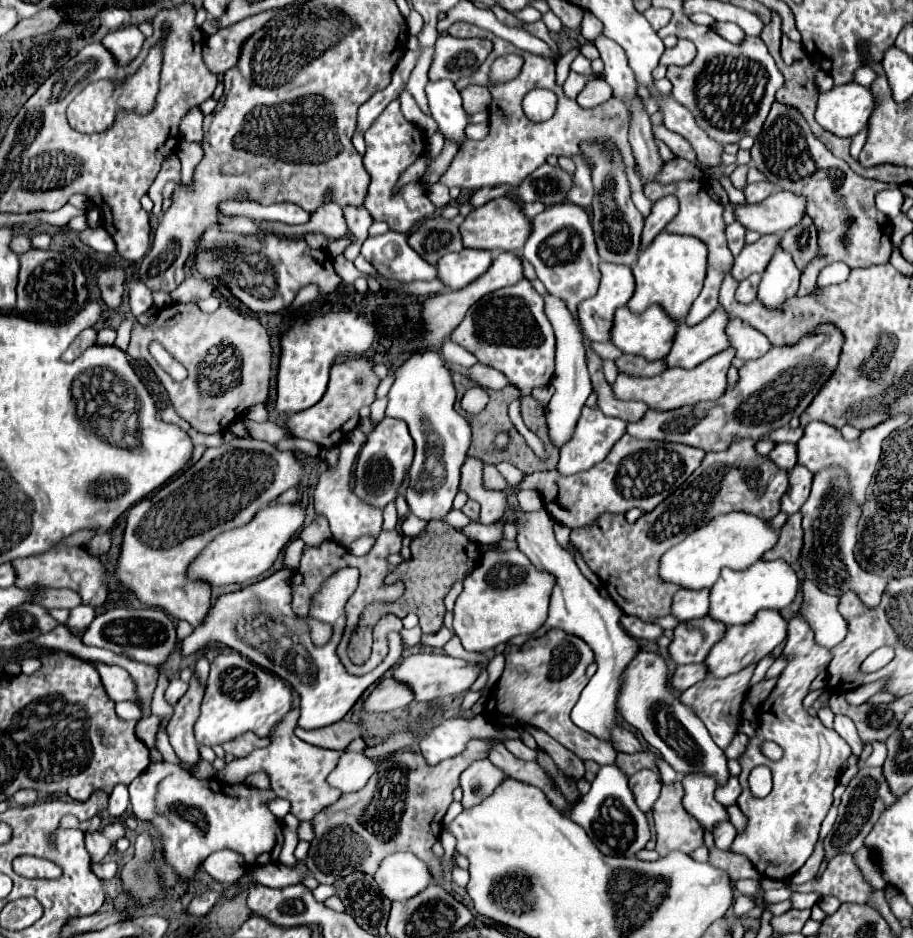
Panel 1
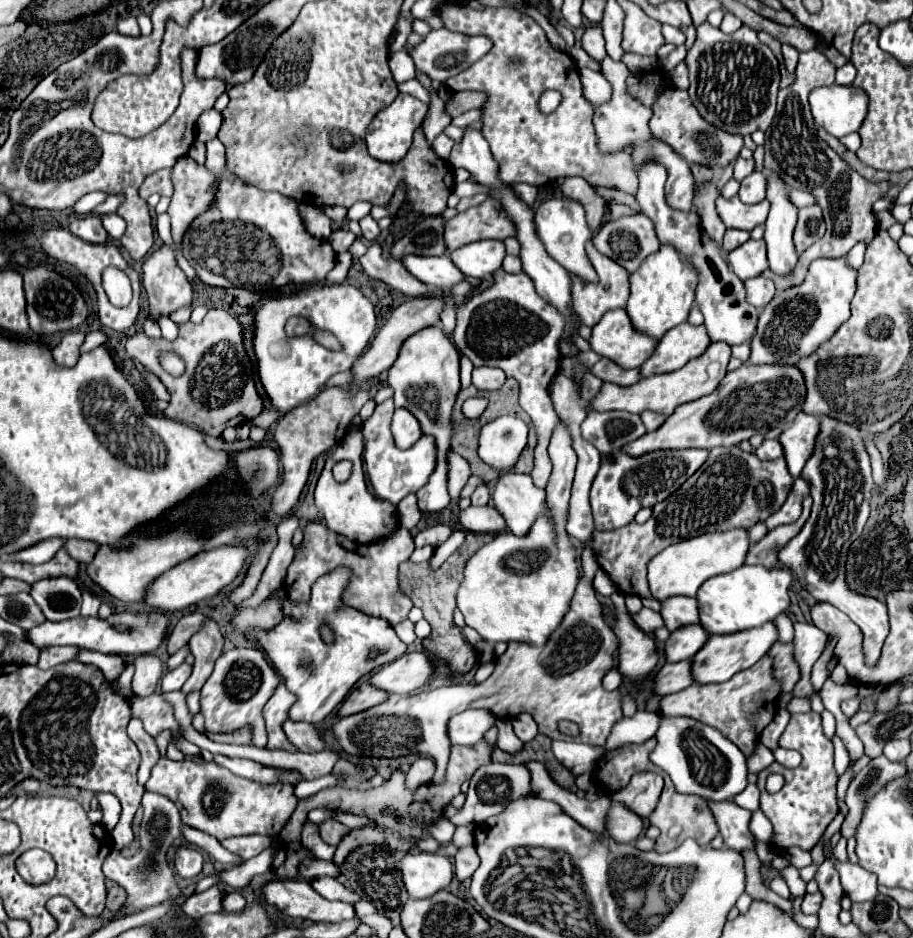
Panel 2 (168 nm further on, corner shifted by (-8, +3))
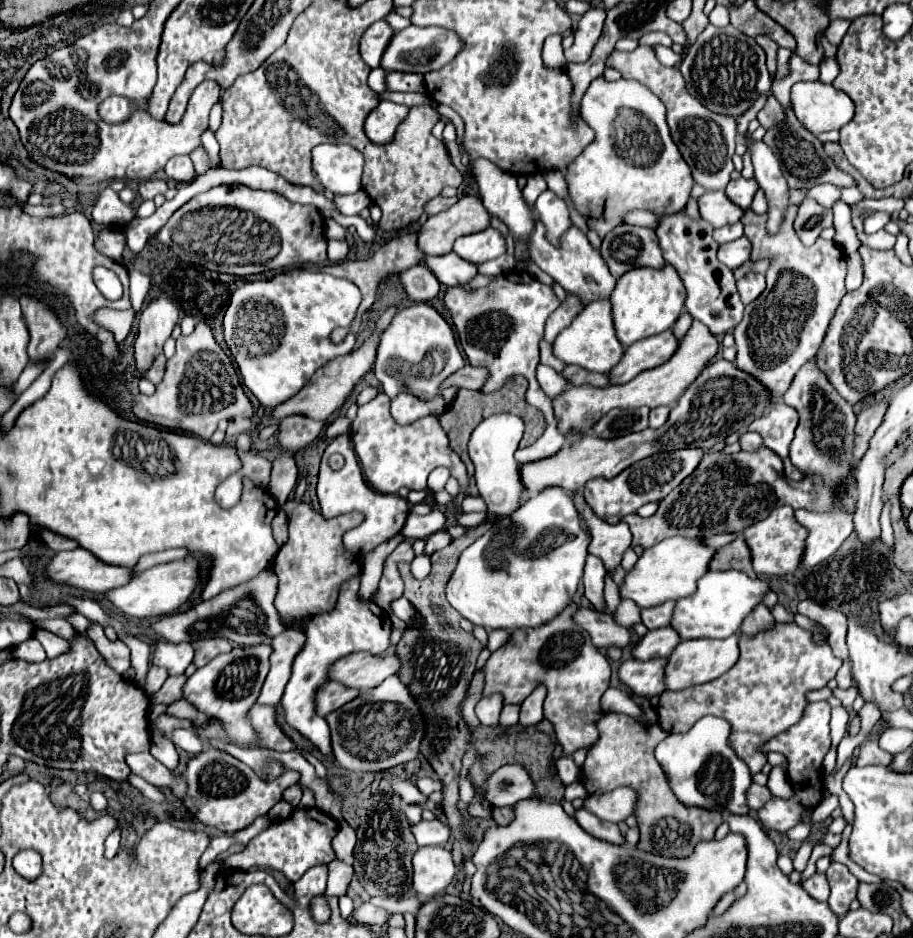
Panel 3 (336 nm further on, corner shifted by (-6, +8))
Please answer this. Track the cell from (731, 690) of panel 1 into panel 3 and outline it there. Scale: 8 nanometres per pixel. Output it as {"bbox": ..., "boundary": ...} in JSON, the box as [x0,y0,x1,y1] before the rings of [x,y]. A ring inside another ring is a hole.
{"bbox":[657,624,843,774],"boundary":[[[779,624],[755,638],[741,638],[739,646],[741,656],[737,664],[717,680],[679,692],[663,692],[657,702],[657,716],[665,732],[683,732],[707,714],[727,720],[733,728],[733,750],[749,766],[751,774],[757,774],[765,764],[765,752],[761,746],[791,724],[799,722],[803,708],[807,706],[805,694],[823,688],[831,678],[835,678],[843,662],[833,656],[829,644],[817,646],[811,632],[797,624]]]}

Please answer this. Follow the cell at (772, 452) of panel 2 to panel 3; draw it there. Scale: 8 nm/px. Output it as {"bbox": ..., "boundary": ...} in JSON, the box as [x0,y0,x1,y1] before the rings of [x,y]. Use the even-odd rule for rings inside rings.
{"bbox":[739,432,763,452],"boundary":[[[745,432],[739,442],[741,442],[741,448],[747,452],[755,452],[755,448],[763,446],[763,438],[757,432]]]}

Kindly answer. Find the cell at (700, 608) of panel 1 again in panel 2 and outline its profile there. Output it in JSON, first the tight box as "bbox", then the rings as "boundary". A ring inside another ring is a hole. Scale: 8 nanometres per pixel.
{"bbox":[661,597,697,631],"boundary":[[[669,597],[661,605],[661,617],[669,631],[697,623],[697,601],[693,597]]]}

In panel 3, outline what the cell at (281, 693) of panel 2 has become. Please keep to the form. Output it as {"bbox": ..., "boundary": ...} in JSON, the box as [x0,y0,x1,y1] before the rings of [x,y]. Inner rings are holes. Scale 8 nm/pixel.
{"bbox":[259,628,305,706],"boundary":[[[287,628],[285,632],[281,632],[279,636],[275,636],[271,640],[273,646],[273,654],[271,654],[271,670],[267,674],[267,680],[263,684],[261,696],[259,696],[259,704],[267,704],[267,706],[277,706],[281,702],[285,684],[291,676],[291,662],[297,656],[297,652],[301,650],[305,642],[305,634],[301,630],[295,628]]]}

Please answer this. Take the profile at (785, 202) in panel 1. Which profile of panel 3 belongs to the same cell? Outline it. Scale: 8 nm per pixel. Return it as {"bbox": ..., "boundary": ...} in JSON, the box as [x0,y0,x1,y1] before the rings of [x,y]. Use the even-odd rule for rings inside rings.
{"bbox":[699,190,745,228],"boundary":[[[717,190],[717,192],[705,192],[703,196],[699,196],[699,212],[707,222],[719,228],[719,226],[739,222],[745,210],[733,204],[723,190]]]}

